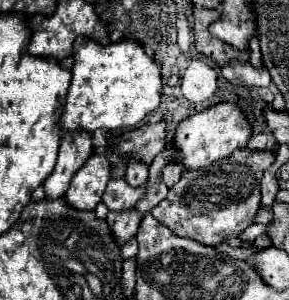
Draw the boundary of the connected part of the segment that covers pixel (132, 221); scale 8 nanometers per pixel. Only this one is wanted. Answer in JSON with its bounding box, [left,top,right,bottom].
[107,209,141,245]

